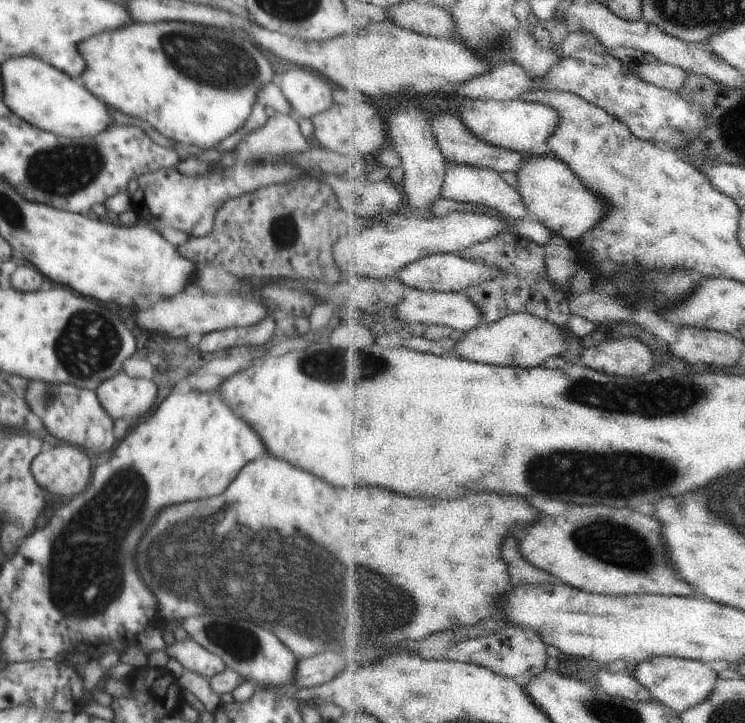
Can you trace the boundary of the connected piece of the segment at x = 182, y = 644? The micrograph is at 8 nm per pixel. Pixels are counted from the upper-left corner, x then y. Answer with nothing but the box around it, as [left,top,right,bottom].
[164,637,227,678]

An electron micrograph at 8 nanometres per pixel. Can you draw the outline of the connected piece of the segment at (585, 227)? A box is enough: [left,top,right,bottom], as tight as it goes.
[517,151,609,242]

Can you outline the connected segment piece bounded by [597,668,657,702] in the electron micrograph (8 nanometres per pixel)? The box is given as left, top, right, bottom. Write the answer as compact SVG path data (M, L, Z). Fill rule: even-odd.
M602 668L602 674L598 678L597 685L603 691L618 698L642 702L657 701L657 697L653 692L628 671L614 674L614 672Z

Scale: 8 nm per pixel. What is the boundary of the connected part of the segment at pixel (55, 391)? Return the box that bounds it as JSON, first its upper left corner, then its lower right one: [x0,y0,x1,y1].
[26,380,118,452]

